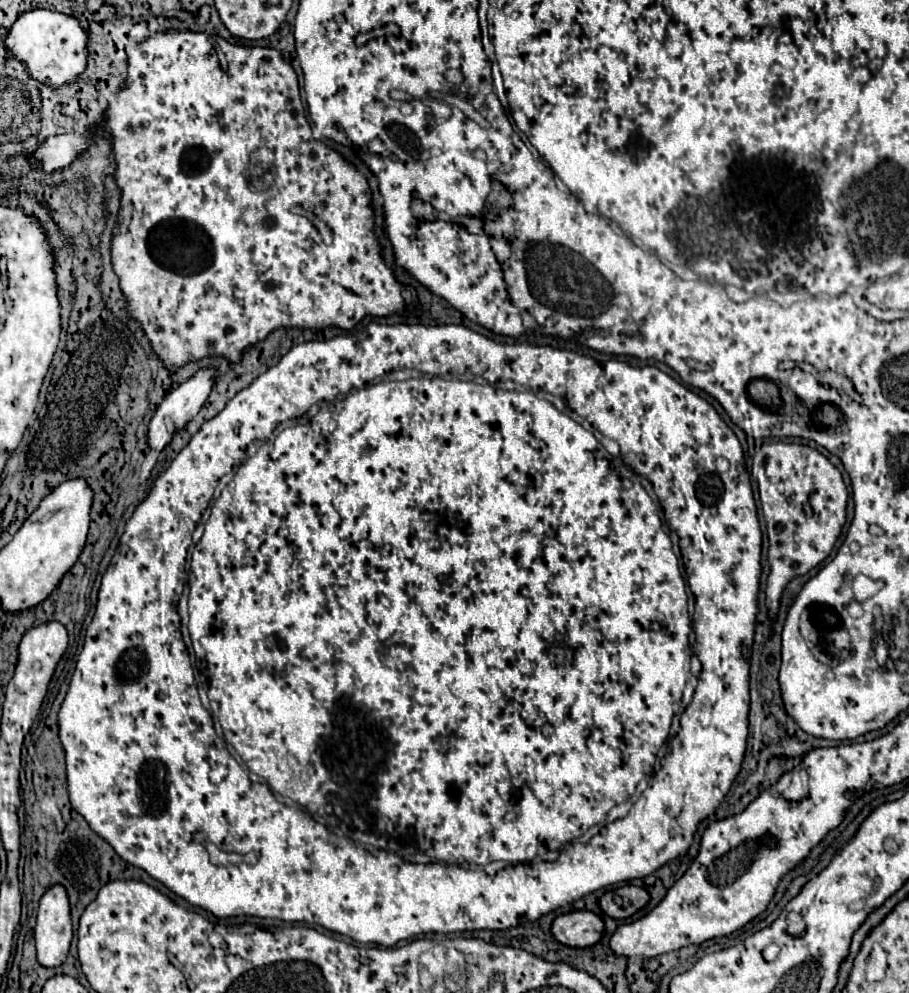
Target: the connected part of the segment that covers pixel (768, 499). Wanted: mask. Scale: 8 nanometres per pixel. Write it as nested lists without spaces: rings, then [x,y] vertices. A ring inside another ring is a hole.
[[[793,442],[763,444],[753,458],[753,476],[759,482],[769,532],[771,572],[765,588],[765,606],[769,618],[775,620],[787,584],[807,574],[833,550],[847,516],[847,488],[841,472],[821,452]]]

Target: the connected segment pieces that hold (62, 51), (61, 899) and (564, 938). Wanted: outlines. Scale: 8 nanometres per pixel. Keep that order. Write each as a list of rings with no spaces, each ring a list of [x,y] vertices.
[[[33,10],[21,14],[9,30],[5,46],[19,60],[25,60],[33,78],[51,86],[75,82],[87,64],[87,34],[81,30],[79,22],[73,16],[51,10]]]
[[[63,886],[49,888],[39,904],[35,942],[37,962],[43,968],[61,966],[67,958],[73,928],[69,916],[69,900]]]
[[[577,910],[577,912],[559,916],[553,922],[551,932],[565,946],[589,948],[589,946],[599,944],[601,936],[605,932],[605,924],[603,924],[601,916],[597,916],[589,910]]]

